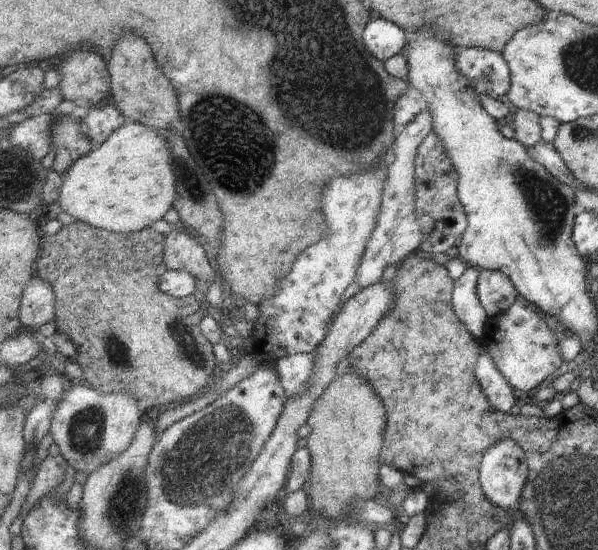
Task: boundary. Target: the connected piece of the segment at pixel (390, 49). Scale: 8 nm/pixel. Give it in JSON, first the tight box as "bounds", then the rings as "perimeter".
{"bounds":[364,20,406,62],"perimeter":[[[375,20],[371,26],[367,25],[364,30],[364,42],[366,47],[381,62],[403,54],[406,39],[406,30],[389,20]]]}

